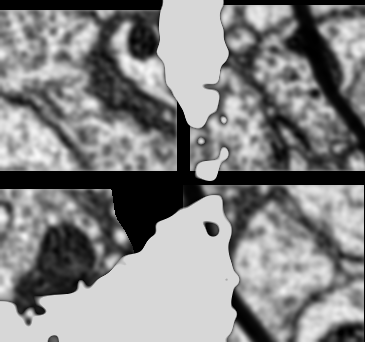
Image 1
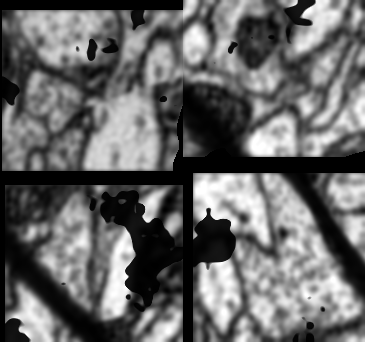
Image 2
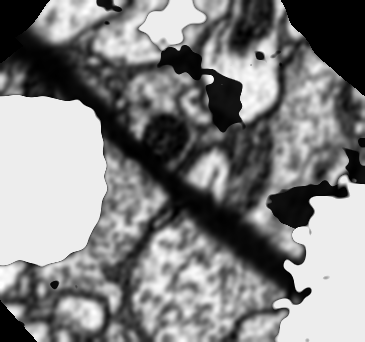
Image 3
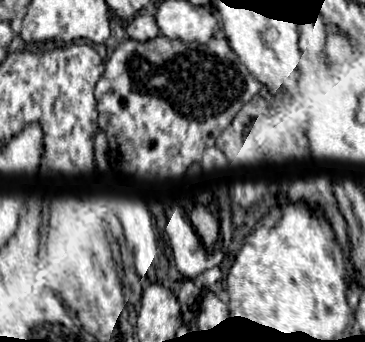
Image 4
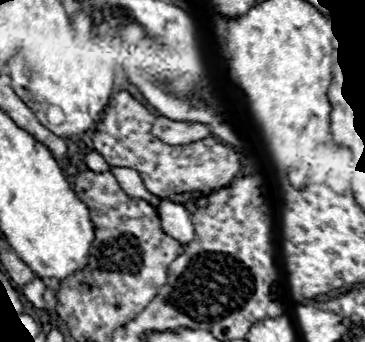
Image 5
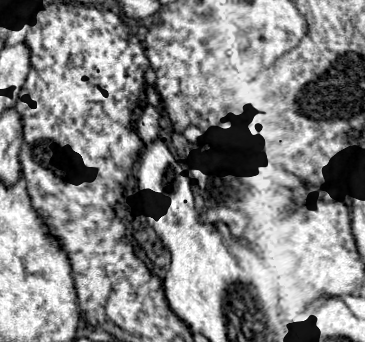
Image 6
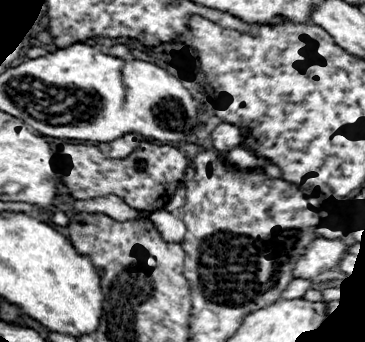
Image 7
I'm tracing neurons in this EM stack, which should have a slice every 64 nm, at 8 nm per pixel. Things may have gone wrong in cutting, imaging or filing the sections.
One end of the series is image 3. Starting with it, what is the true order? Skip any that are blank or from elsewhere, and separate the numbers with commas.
3, 6, 1, 7, 5, 2, 4

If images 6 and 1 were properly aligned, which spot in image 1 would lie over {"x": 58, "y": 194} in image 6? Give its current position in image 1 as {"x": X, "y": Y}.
{"x": 35, "y": 93}

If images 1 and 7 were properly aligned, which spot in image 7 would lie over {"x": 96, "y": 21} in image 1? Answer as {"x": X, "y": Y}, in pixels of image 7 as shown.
{"x": 230, "y": 121}

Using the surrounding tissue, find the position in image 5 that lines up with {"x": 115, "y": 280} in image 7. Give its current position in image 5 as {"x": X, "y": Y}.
{"x": 99, "y": 241}

